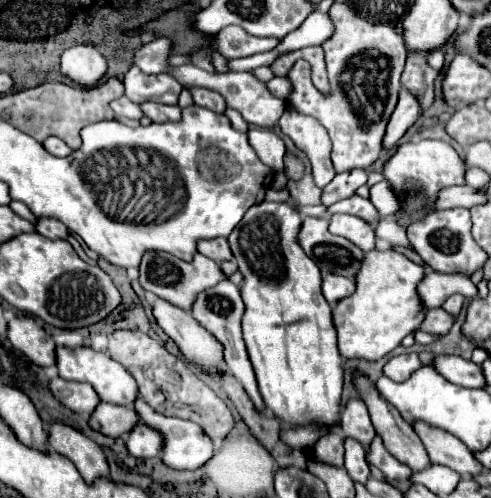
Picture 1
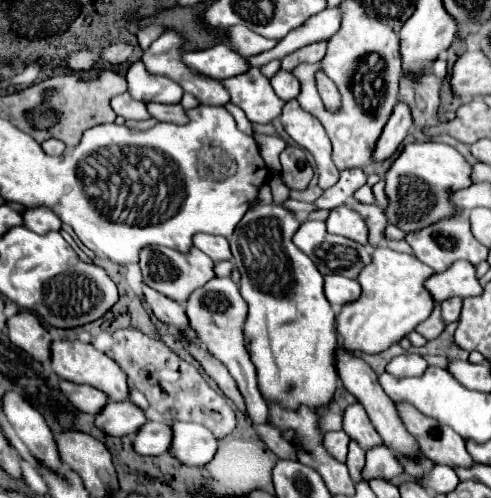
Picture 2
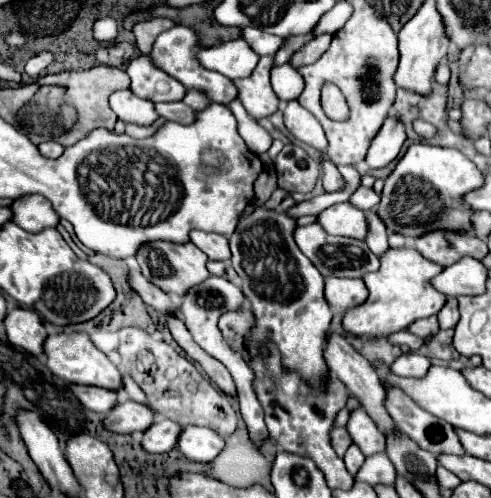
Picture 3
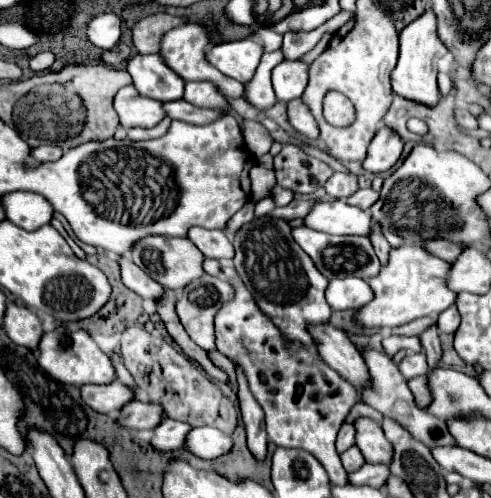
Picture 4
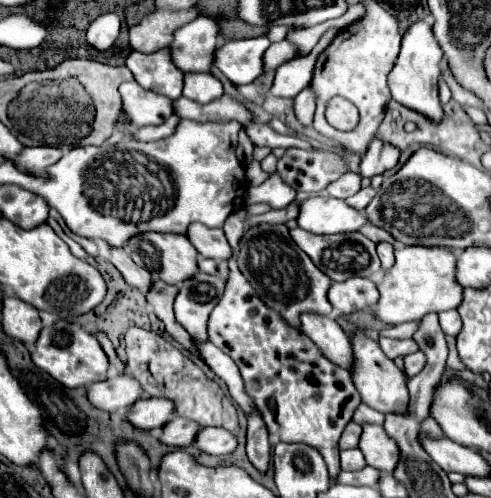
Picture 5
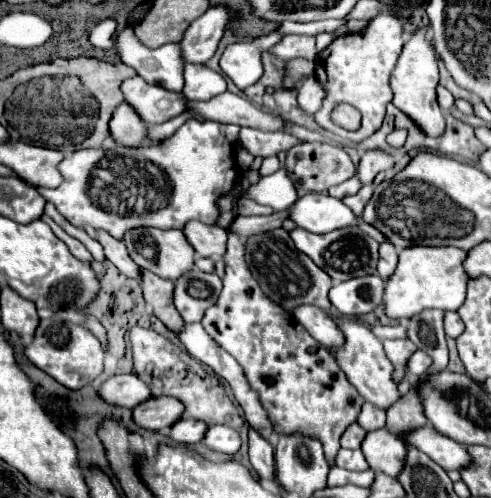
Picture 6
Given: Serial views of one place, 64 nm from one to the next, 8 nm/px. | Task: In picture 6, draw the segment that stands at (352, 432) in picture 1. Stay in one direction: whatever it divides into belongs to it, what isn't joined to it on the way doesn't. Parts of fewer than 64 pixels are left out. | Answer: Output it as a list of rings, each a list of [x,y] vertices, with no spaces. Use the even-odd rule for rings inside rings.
[[[386,428],[368,432],[362,452],[374,472],[384,472],[392,478],[400,474],[400,468],[404,468],[404,456],[406,456],[406,444],[392,436]]]

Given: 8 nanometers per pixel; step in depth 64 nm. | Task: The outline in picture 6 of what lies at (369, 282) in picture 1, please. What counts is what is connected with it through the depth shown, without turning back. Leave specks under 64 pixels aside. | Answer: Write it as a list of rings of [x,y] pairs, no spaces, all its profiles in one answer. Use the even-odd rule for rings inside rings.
[[[454,246],[404,248],[400,252],[396,272],[386,282],[386,296],[384,296],[386,314],[396,320],[408,320],[410,316],[422,312],[424,308],[458,310],[466,298],[466,284],[468,284],[468,272],[464,270],[466,256],[468,252]]]

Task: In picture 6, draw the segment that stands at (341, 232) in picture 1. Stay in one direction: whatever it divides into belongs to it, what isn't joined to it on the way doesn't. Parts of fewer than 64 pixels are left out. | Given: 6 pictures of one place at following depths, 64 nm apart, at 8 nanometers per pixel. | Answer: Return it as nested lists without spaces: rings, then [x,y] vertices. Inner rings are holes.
[[[308,192],[298,198],[288,218],[314,234],[326,234],[332,232],[332,228],[346,228],[356,222],[356,216],[342,200],[318,192]]]

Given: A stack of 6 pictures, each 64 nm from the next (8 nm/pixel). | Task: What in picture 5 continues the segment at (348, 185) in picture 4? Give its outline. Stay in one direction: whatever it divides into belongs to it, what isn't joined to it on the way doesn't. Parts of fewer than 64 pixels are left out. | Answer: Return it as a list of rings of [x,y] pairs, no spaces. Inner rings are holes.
[[[344,174],[336,182],[332,182],[326,190],[328,190],[330,196],[344,200],[344,198],[348,198],[348,196],[352,196],[352,194],[356,194],[360,190],[358,184],[360,184],[358,174]]]

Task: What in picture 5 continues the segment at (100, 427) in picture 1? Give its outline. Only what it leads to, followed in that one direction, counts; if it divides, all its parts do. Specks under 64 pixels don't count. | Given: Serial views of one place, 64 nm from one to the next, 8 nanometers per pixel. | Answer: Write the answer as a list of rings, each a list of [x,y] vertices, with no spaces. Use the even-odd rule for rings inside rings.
[[[164,398],[138,400],[128,410],[128,420],[140,430],[162,428],[170,418],[174,418],[174,404],[172,400],[164,400]]]

